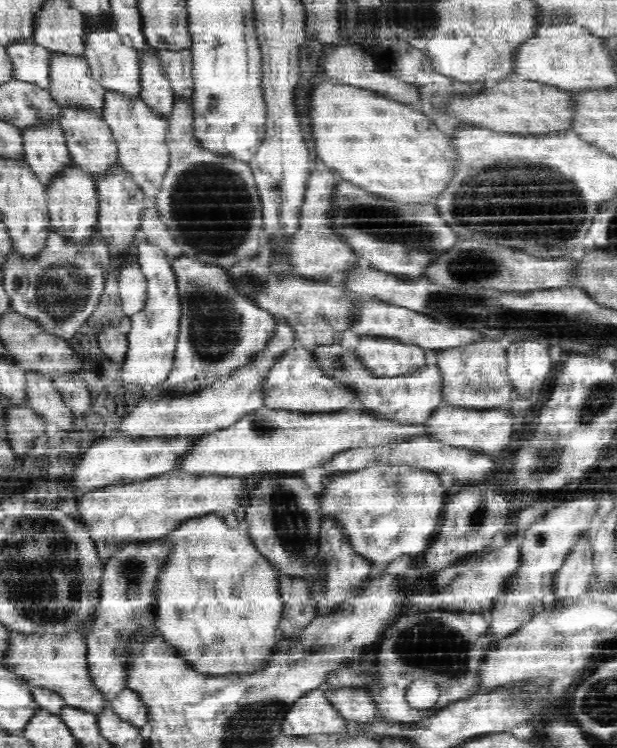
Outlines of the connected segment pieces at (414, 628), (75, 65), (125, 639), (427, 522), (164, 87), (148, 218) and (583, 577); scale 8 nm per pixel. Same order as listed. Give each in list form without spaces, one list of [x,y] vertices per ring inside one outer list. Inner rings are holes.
[[[446,610],[403,616],[385,632],[384,648],[380,652],[381,682],[370,690],[370,694],[385,722],[398,724],[401,728],[418,728],[423,721],[433,718],[436,710],[481,693],[484,685],[481,668],[499,642],[486,616]],[[423,676],[438,682],[441,688],[434,710],[417,710],[407,702],[408,684]]]
[[[53,54],[52,76],[50,86],[54,99],[65,108],[90,110],[98,115],[104,112],[106,94],[109,90],[94,80],[89,69],[89,64],[84,57],[68,56],[66,54]]]
[[[172,534],[120,541],[103,562],[100,598],[86,637],[90,674],[111,701],[128,688],[134,640],[141,637],[142,641],[148,641],[161,636],[156,622],[158,586],[161,585],[160,576],[166,572],[176,552],[170,538]]]
[[[411,464],[404,465],[387,465],[387,466],[378,466],[374,468],[359,470],[353,473],[348,474],[340,474],[340,476],[336,476],[334,480],[332,480],[332,484],[330,484],[329,490],[324,491],[323,497],[321,497],[320,505],[322,505],[322,513],[324,516],[326,515],[334,515],[345,526],[346,531],[350,534],[350,541],[353,542],[354,547],[358,553],[366,555],[366,557],[374,560],[378,566],[384,566],[384,564],[388,564],[388,562],[392,562],[398,554],[402,554],[402,552],[422,552],[428,544],[430,544],[430,540],[428,540],[428,536],[432,536],[434,532],[436,532],[436,528],[438,528],[438,524],[440,524],[440,516],[442,516],[442,510],[444,508],[444,494],[446,491],[442,487],[442,482],[438,477],[438,473],[434,471],[418,469],[417,467],[413,467]]]
[[[144,54],[142,58],[140,98],[150,110],[168,119],[176,102],[174,89],[164,76],[158,54]]]
[[[151,203],[145,208],[140,236],[144,240],[162,248],[166,252],[166,256],[170,256],[170,258],[174,258],[174,256],[180,257],[180,248],[174,242],[173,234],[162,221],[158,207],[153,206]]]
[[[588,534],[573,548],[573,552],[566,558],[566,564],[556,574],[553,593],[556,602],[574,602],[580,596],[588,594],[588,584],[593,575],[592,562],[590,562],[590,545]]]

